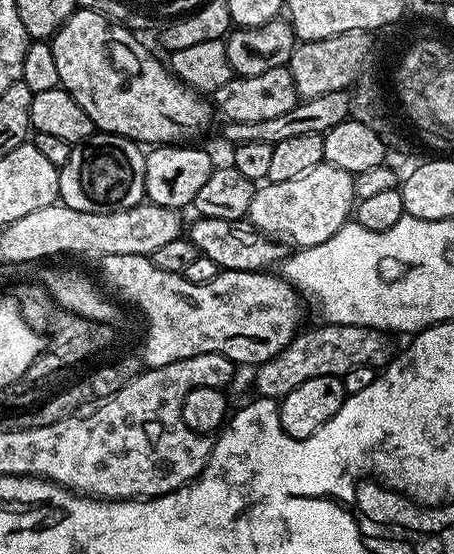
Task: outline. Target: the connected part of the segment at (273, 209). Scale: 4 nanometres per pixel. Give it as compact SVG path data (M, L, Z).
M327 163L314 167L314 171L306 171L306 175L298 175L298 179L286 179L286 183L268 181L261 184L254 199L250 199L247 220L277 241L309 249L318 243L326 243L334 231L349 224L358 200L355 182L353 174Z

